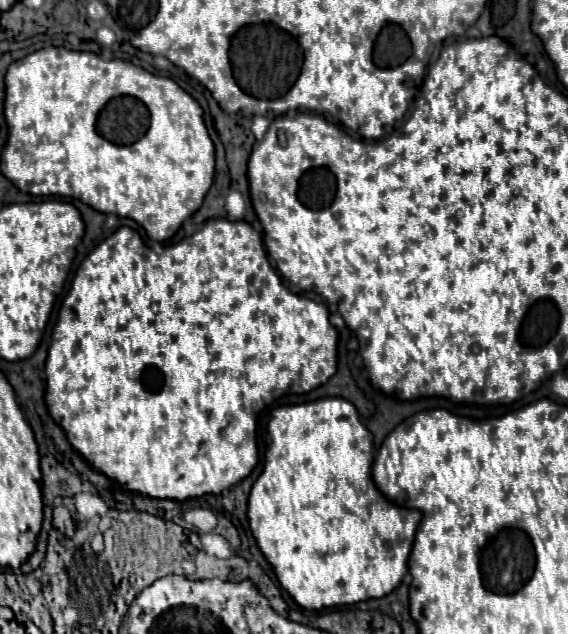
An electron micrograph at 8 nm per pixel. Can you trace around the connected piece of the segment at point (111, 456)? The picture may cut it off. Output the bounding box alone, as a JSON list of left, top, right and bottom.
[46,219,338,501]

